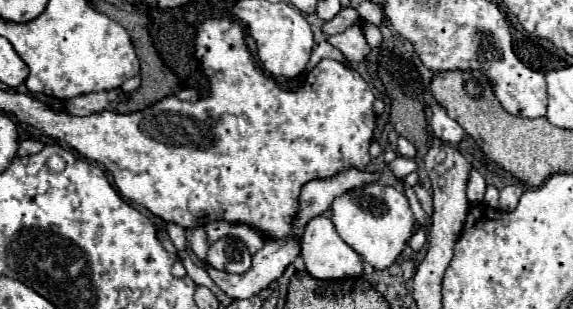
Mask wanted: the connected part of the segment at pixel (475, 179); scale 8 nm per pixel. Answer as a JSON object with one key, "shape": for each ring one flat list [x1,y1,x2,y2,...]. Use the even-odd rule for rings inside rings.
{"shape":[[470,170,470,176,468,176,468,184,466,184,466,194,468,194,468,200,474,204,474,202,482,202,484,200,484,190,486,190,486,182,482,178,482,174,478,170]]}

